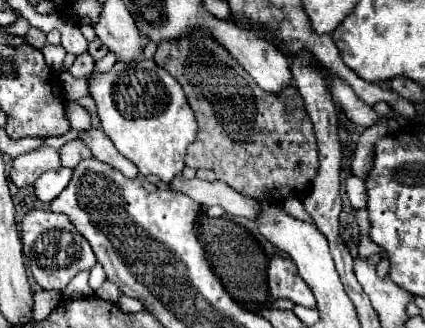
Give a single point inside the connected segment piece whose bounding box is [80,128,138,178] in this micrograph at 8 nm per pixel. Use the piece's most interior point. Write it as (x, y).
(100, 145)

